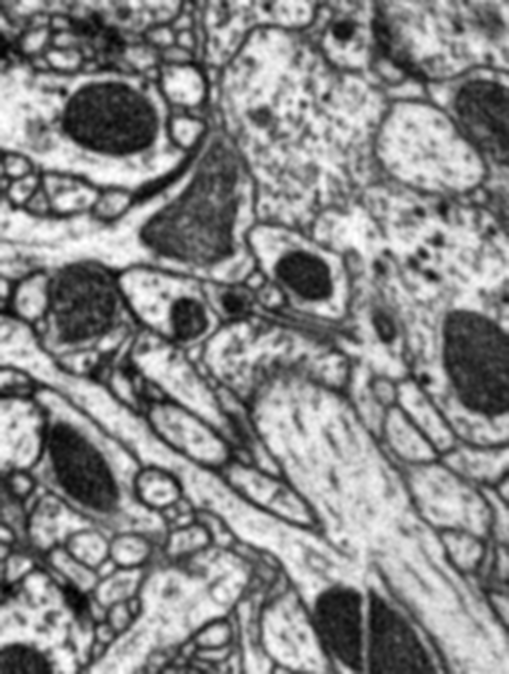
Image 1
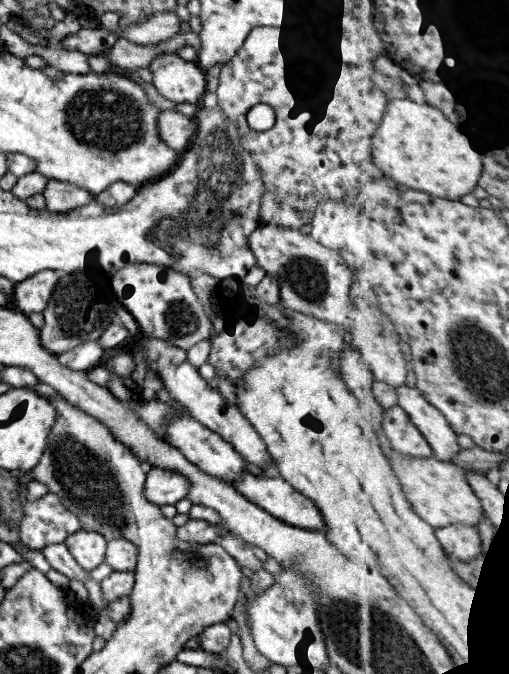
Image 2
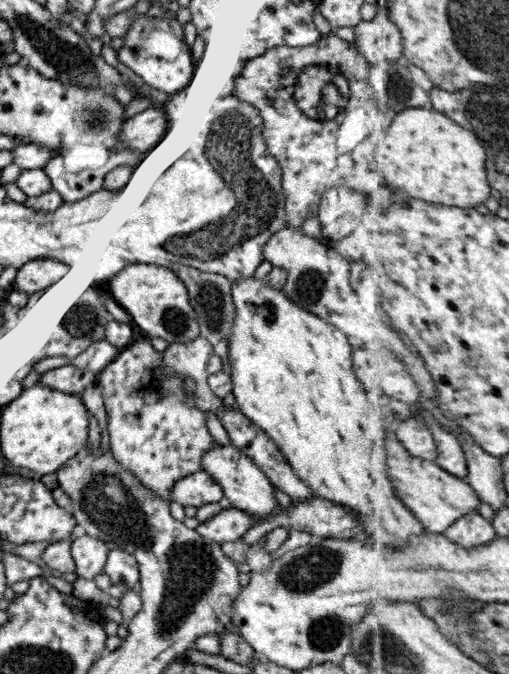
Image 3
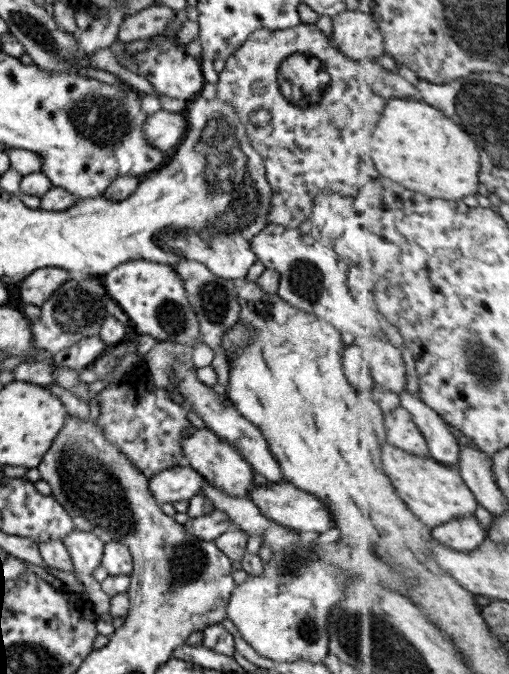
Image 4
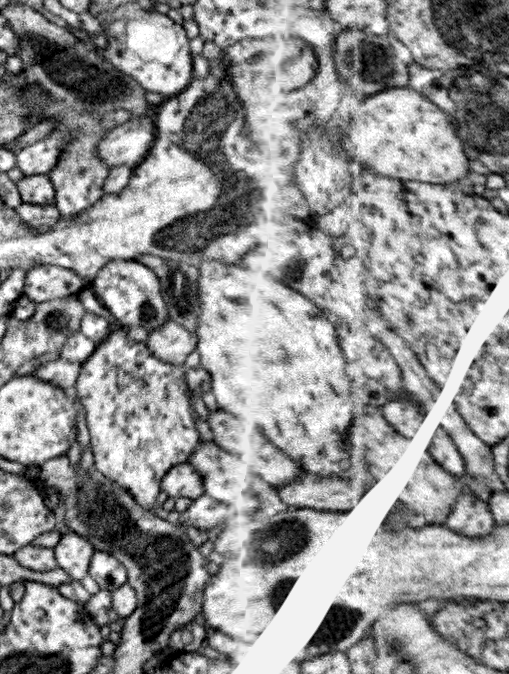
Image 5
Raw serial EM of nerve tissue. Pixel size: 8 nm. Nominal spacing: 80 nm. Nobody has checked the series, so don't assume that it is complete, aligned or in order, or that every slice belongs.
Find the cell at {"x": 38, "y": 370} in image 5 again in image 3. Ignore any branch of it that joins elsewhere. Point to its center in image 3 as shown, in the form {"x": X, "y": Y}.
{"x": 68, "y": 379}

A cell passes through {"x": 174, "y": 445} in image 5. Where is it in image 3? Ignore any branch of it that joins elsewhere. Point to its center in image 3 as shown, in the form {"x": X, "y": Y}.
{"x": 158, "y": 433}

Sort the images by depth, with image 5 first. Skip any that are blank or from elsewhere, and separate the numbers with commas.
5, 3, 4, 2, 1

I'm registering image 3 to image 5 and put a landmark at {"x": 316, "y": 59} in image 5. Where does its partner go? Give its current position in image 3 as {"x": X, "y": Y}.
{"x": 346, "y": 88}

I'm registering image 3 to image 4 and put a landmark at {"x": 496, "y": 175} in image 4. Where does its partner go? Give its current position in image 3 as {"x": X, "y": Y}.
{"x": 506, "y": 181}

